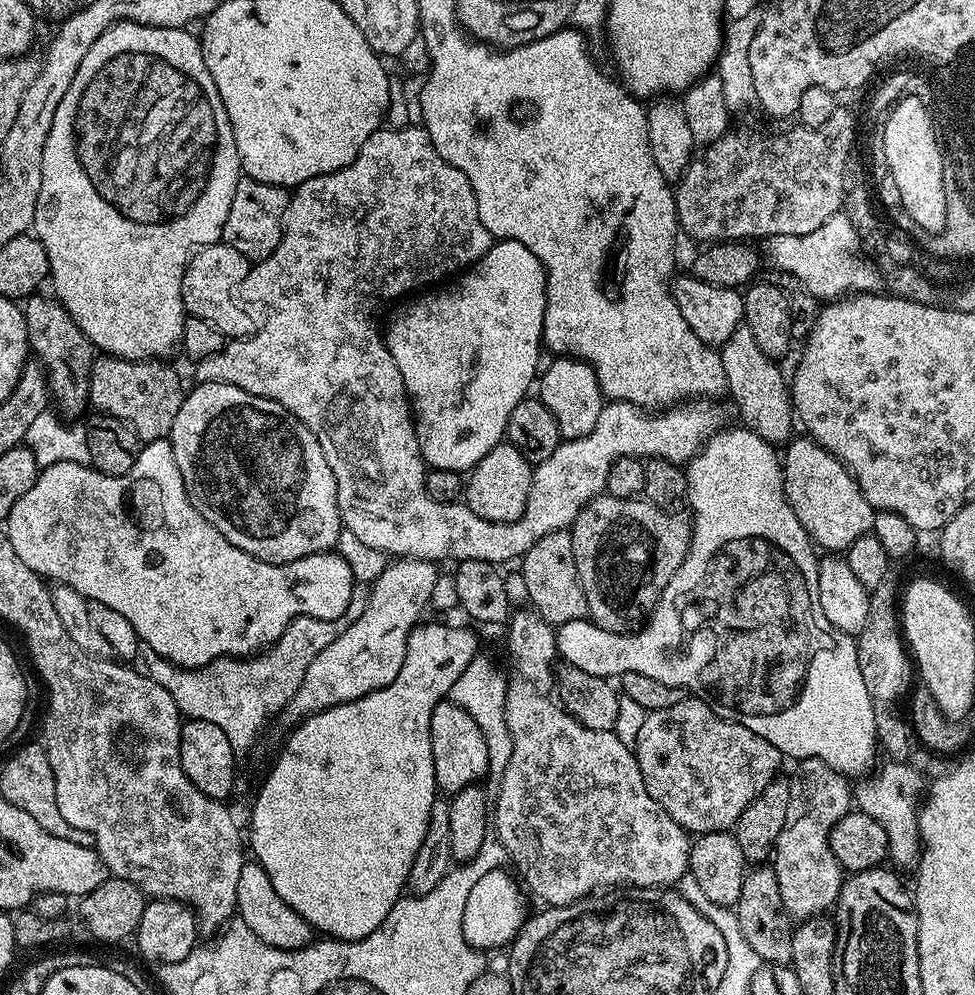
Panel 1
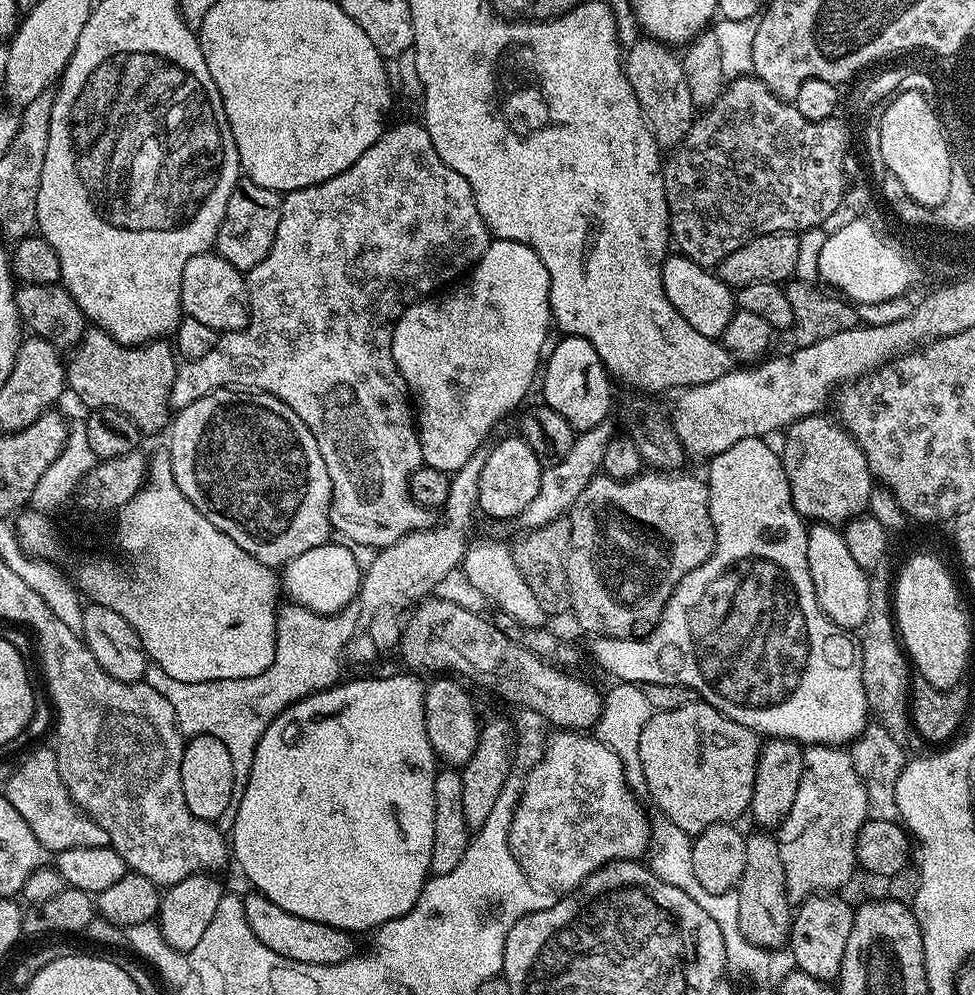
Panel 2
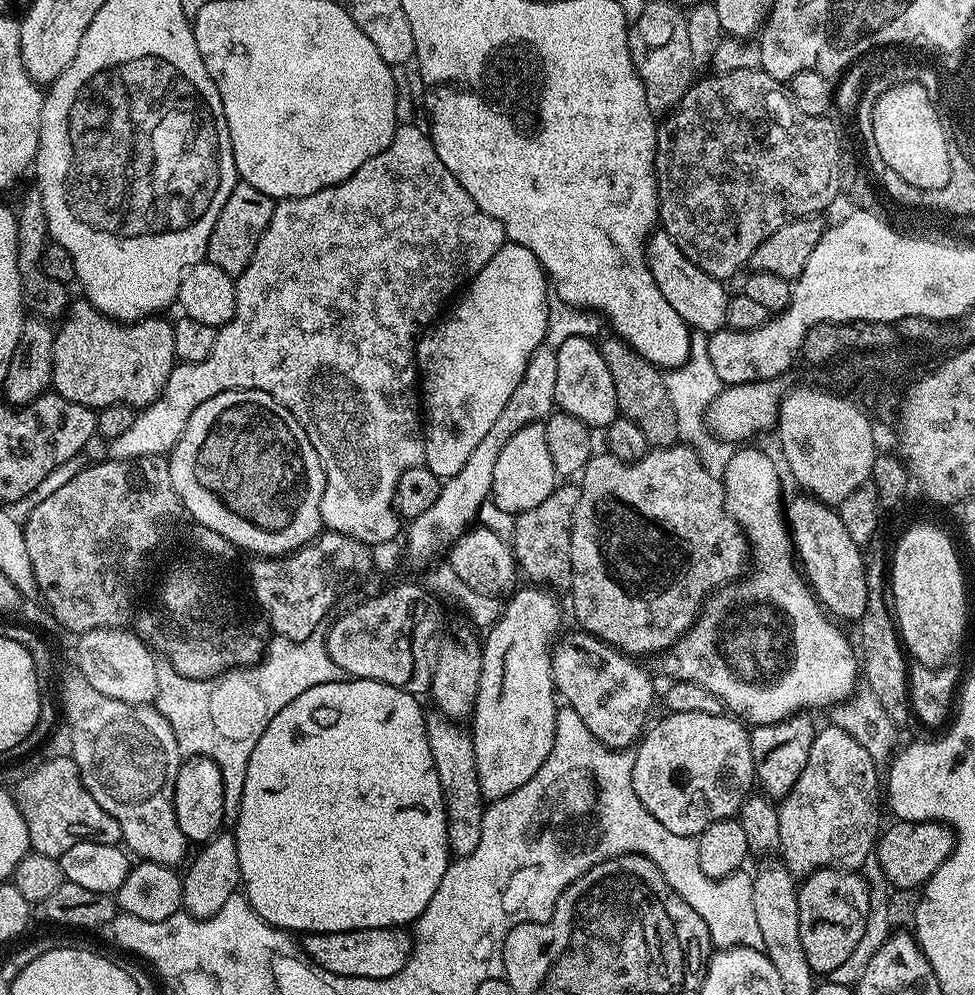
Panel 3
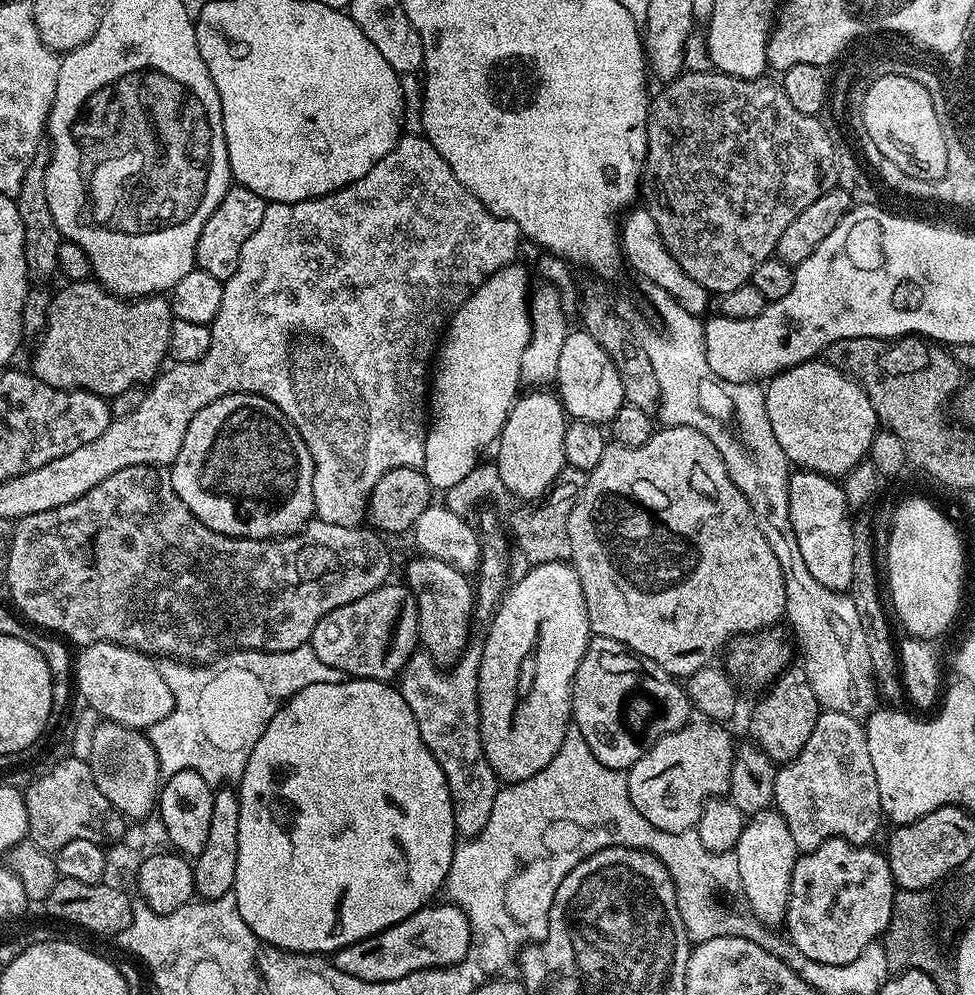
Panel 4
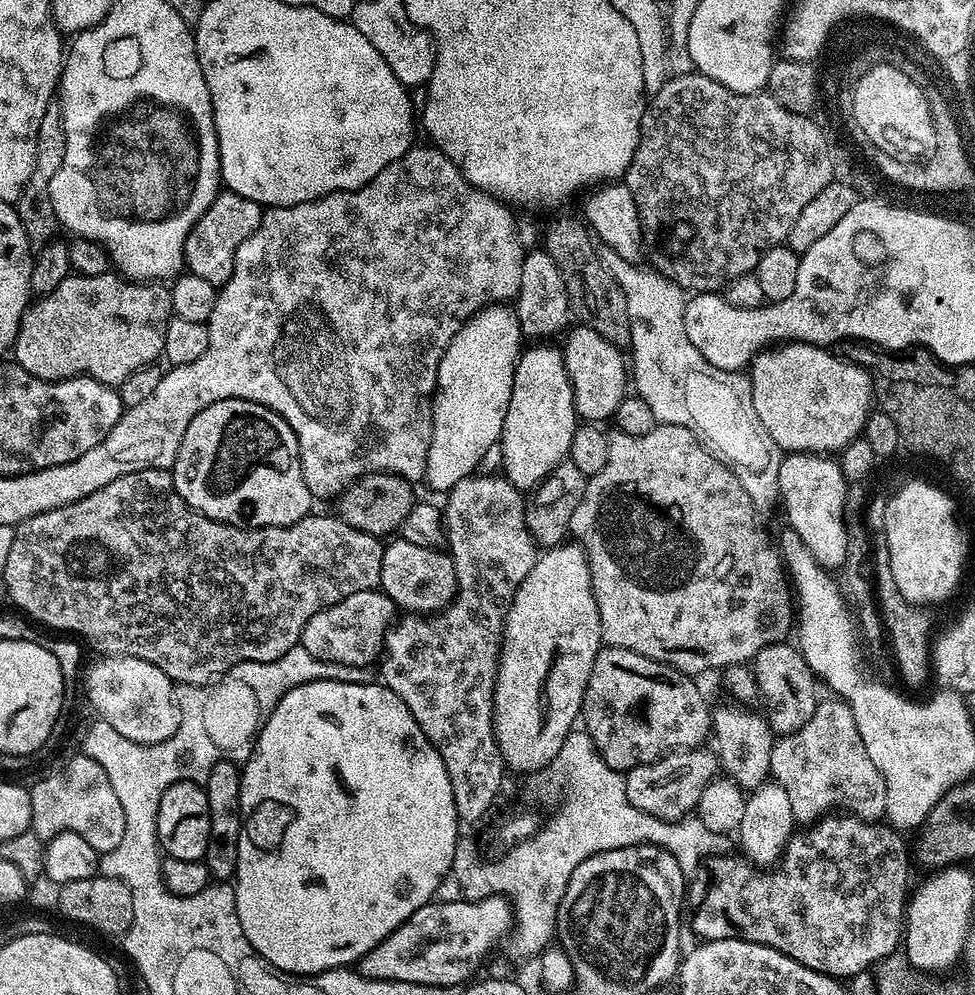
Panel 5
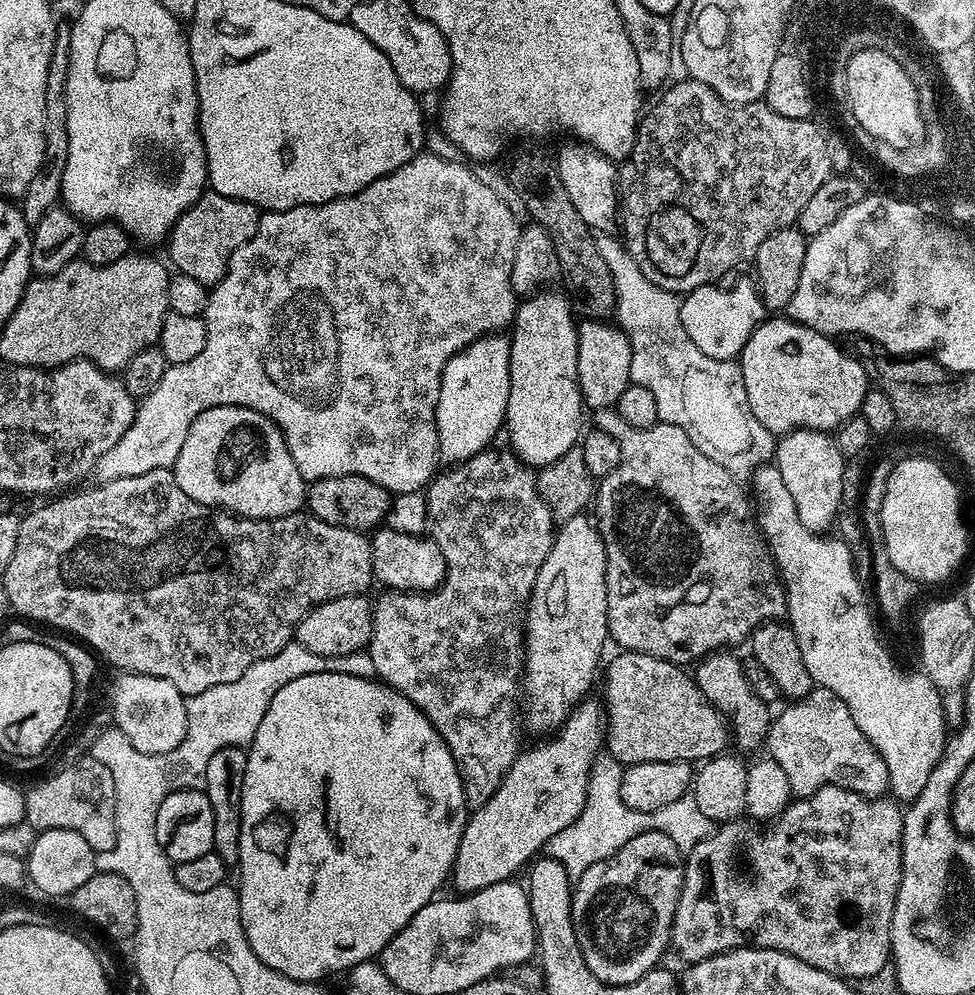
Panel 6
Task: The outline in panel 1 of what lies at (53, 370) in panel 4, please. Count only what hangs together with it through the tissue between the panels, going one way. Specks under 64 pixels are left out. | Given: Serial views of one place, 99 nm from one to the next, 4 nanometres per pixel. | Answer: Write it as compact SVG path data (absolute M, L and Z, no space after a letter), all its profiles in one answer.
M104 354L93 364L88 379L89 405L96 407L97 413L113 416L128 425L140 442L171 437L174 418L178 418L185 395L179 374L163 359L124 360Z

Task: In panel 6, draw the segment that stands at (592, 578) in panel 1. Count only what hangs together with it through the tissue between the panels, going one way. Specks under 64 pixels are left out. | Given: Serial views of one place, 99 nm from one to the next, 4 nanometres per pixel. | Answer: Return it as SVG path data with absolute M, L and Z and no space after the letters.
M615 407L595 409L594 416L595 427L613 436L620 447L620 464L599 481L594 492L594 523L600 529L606 554L606 610L611 643L621 644L619 647L629 652L641 652L659 660L669 660L677 666L692 666L714 652L731 649L731 644L740 644L743 640L745 643L759 624L779 621L788 611L784 581L780 579L776 561L768 549L768 542L760 532L753 501L747 491L744 493L740 489L741 481L722 466L718 466L714 458L698 450L690 434L686 434L686 430L678 426L661 422L649 428L635 428L630 426L630 422L626 422L626 418L622 418L622 414L616 412Z

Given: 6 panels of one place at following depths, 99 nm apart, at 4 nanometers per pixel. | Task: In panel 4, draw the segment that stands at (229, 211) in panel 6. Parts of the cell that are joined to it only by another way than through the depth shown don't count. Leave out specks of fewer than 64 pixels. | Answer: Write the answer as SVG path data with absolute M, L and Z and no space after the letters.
M233 186L226 190L222 202L206 218L206 226L202 226L202 234L198 234L198 246L196 247L196 268L221 282L228 280L238 270L238 260L242 258L242 246L258 225L262 222L262 214L266 214L268 204L254 190L246 190L239 186Z

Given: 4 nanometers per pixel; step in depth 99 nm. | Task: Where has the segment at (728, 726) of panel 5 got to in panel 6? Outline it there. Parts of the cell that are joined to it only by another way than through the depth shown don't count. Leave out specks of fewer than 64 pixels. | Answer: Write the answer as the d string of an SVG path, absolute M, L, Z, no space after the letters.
M721 650L704 657L694 668L694 679L700 688L700 693L715 706L717 712L724 717L734 733L734 744L740 748L756 748L765 743L768 730L774 719L770 705L750 686L744 673L741 657L731 656L728 650Z

